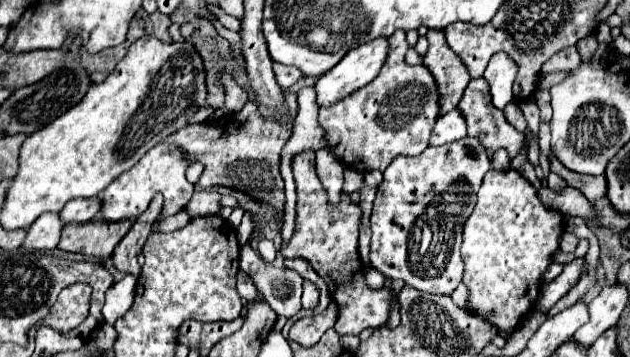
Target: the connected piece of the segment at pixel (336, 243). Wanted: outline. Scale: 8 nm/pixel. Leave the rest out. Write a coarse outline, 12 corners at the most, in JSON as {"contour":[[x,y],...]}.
{"contour":[[313,151],[293,159],[297,219],[281,245],[339,307],[339,335],[387,323],[395,293],[365,281],[359,205],[323,201]]}

